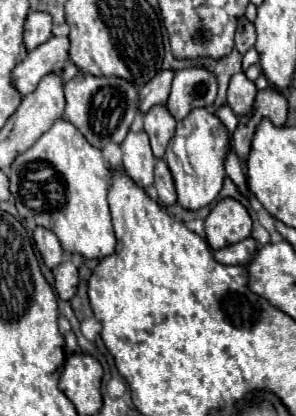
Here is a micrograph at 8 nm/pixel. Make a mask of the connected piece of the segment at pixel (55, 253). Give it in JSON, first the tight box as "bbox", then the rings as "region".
{"bbox":[34,227,64,269],"region":[[[36,227],[34,241],[36,241],[36,247],[38,247],[46,267],[54,269],[62,261],[62,257],[64,257],[64,251],[62,251],[62,245],[60,245],[58,237],[50,229],[46,229],[46,227]]]}

